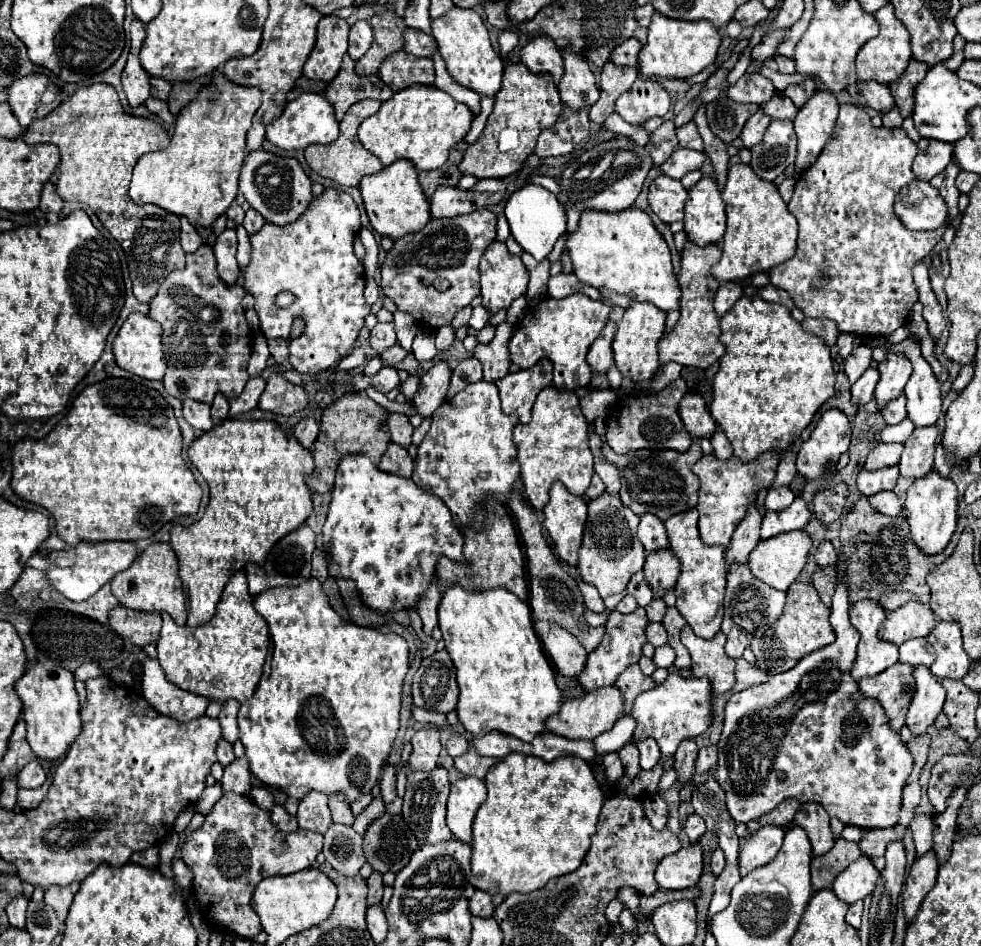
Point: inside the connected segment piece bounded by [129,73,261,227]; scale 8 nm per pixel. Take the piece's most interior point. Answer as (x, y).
(196, 177)

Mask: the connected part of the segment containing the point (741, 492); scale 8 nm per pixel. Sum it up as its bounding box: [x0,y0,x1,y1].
[693,445,797,545]

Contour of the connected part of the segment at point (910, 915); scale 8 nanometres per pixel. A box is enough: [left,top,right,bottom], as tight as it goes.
[903,851,937,923]

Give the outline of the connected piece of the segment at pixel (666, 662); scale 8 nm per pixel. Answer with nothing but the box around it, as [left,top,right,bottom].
[653,645,675,669]

